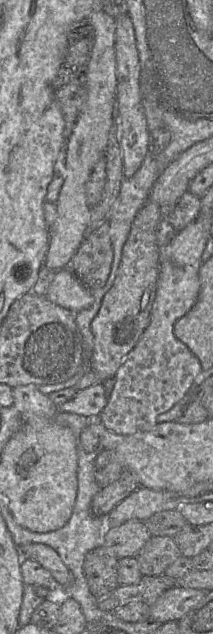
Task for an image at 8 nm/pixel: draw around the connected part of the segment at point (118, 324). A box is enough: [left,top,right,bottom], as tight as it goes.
[90,200,162,381]

